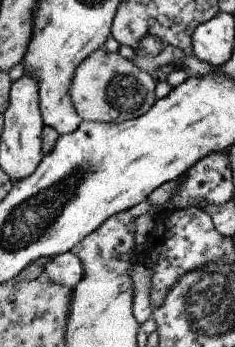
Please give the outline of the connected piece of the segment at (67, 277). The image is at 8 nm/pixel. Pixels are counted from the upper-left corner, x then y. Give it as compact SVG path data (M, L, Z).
M65 252L53 256L43 266L43 275L45 279L54 284L72 288L78 279L81 279L82 265L76 255L71 252Z

